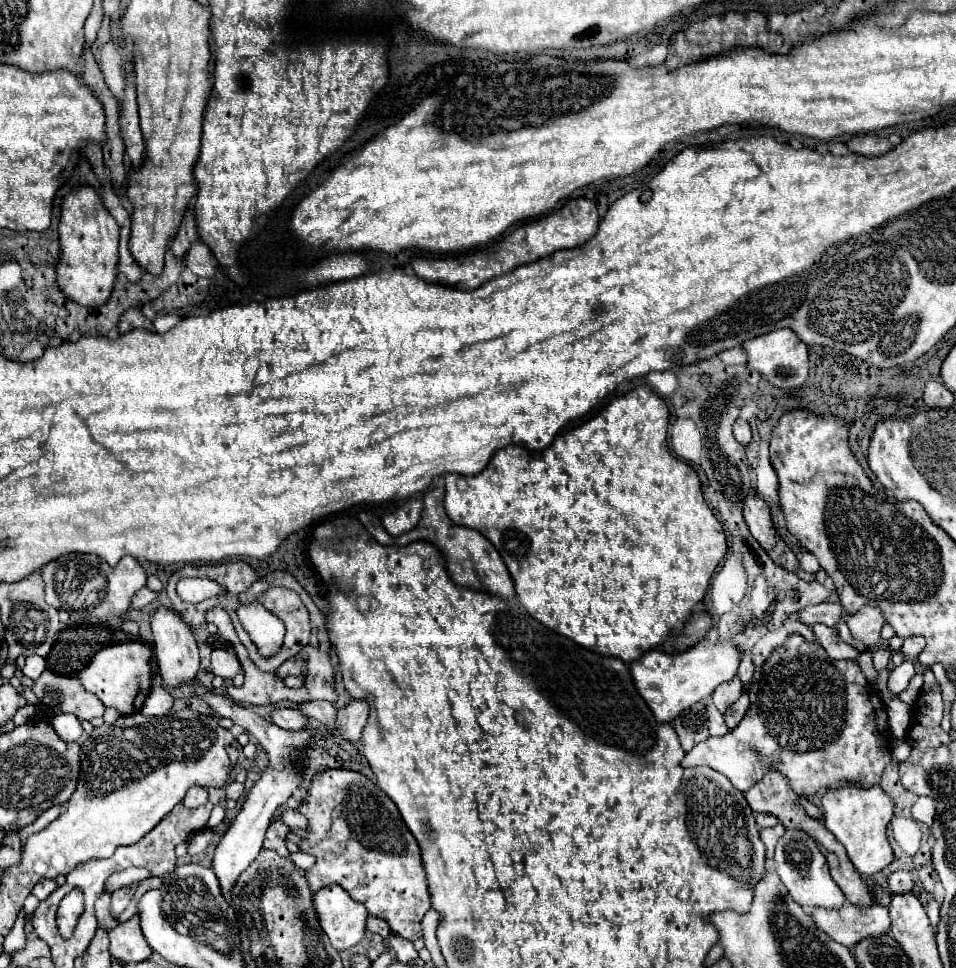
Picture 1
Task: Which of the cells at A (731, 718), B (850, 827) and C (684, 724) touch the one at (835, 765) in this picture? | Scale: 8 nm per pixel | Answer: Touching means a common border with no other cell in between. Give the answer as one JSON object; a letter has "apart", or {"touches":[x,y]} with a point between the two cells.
{"A":{"touches":[745,713]},"B":{"touches":[853,783]},"C":{"touches":[697,743]}}

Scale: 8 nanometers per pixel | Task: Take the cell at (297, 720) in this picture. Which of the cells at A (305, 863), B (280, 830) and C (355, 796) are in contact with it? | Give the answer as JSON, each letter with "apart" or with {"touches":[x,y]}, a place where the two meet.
{"A":"apart","B":"apart","C":"apart"}

